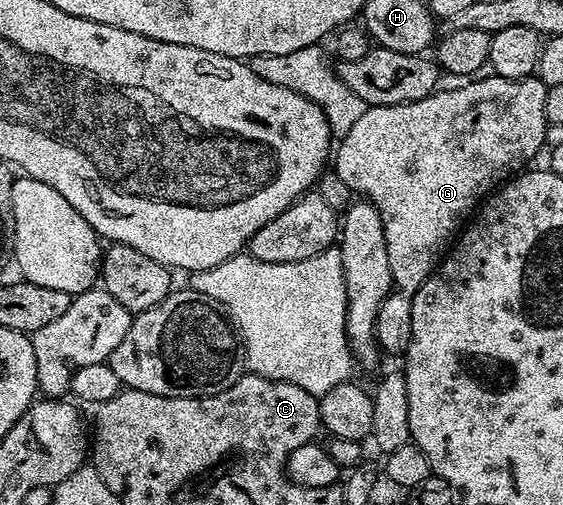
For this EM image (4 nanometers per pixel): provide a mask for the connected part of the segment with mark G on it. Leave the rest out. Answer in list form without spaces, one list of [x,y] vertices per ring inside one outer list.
[[[492,76],[487,78],[487,82],[470,79],[462,84],[465,84],[462,88],[442,87],[433,95],[413,100],[410,104],[375,104],[366,107],[365,113],[359,118],[359,122],[355,122],[355,126],[351,126],[351,130],[347,130],[347,134],[340,137],[339,143],[341,145],[338,148],[336,145],[335,148],[335,160],[337,156],[335,172],[339,178],[350,187],[353,194],[373,204],[375,210],[379,210],[379,214],[383,218],[383,234],[387,238],[387,262],[391,262],[391,278],[395,281],[398,289],[401,287],[416,290],[420,288],[423,282],[427,282],[427,278],[437,271],[438,264],[441,263],[450,245],[454,243],[455,237],[462,231],[463,225],[470,219],[474,209],[498,185],[508,181],[514,175],[515,170],[525,166],[520,166],[520,164],[527,163],[545,144],[545,130],[547,127],[545,122],[545,94],[547,86],[540,78],[508,80],[502,76]]]

